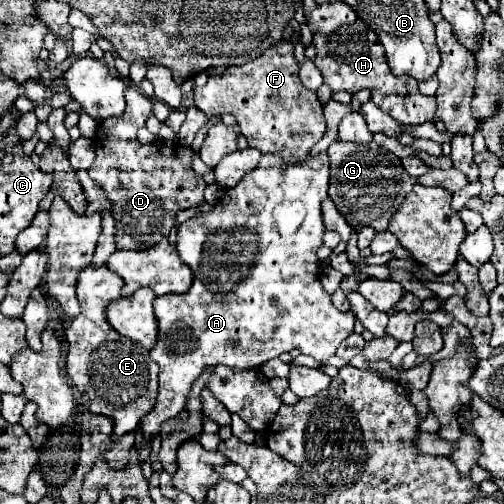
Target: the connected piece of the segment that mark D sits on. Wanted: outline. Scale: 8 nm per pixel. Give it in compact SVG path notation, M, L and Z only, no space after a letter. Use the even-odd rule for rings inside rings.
M127 88L125 94L127 108L117 118L107 118L99 122L97 136L95 136L95 162L89 168L89 176L101 186L105 196L109 198L113 206L113 218L115 218L115 244L117 250L147 250L149 246L159 244L161 238L169 236L169 230L175 226L175 216L179 210L195 208L199 202L203 202L203 188L205 182L199 174L193 172L190 147L184 146L143 146L137 140L137 130L145 126L147 118L153 116L153 100L141 94L135 88Z

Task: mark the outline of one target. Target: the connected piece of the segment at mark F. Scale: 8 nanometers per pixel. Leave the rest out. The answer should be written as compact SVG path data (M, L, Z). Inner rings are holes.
M287 40L243 66L231 66L221 76L209 76L203 88L193 90L193 102L209 118L233 114L249 146L261 154L281 154L287 162L305 160L325 132L323 106L315 92L299 82L299 64Z

